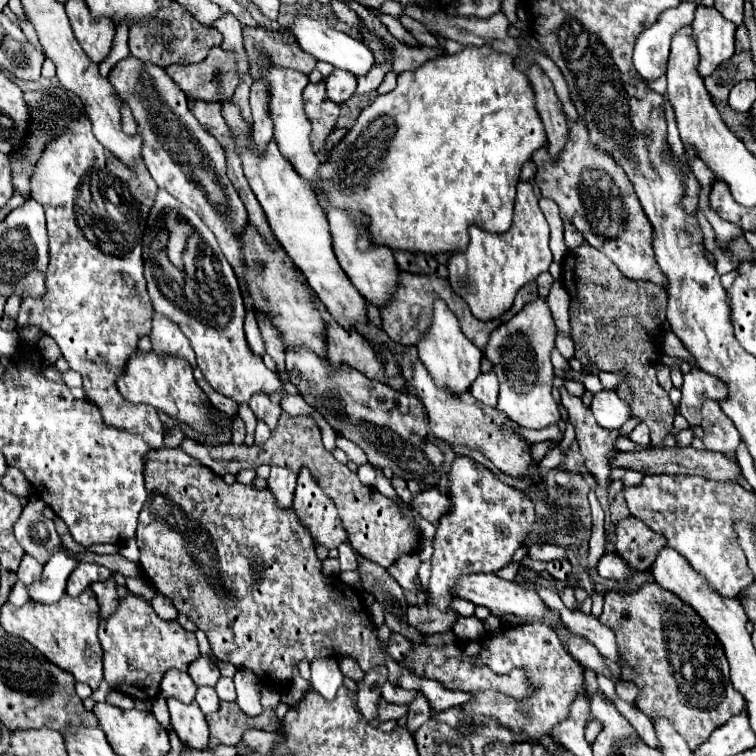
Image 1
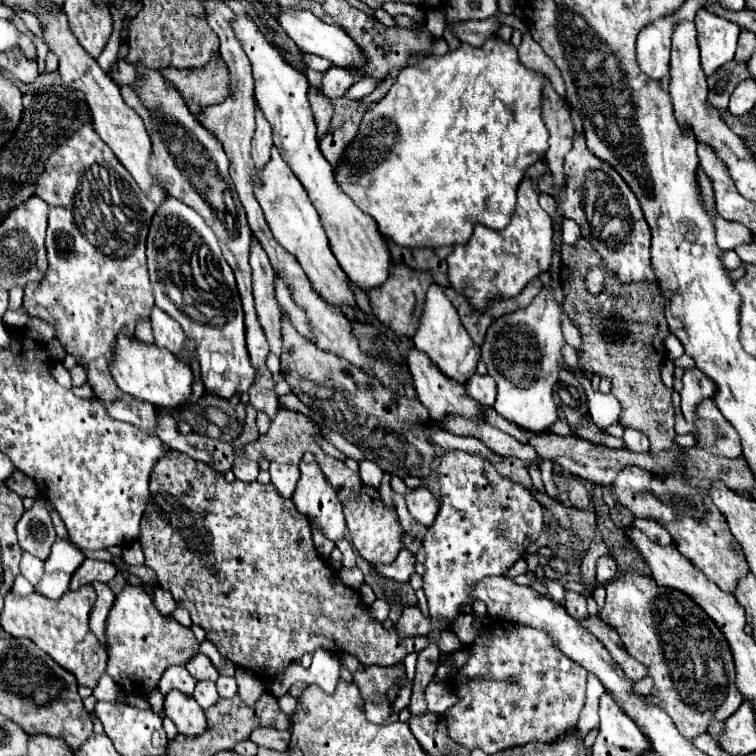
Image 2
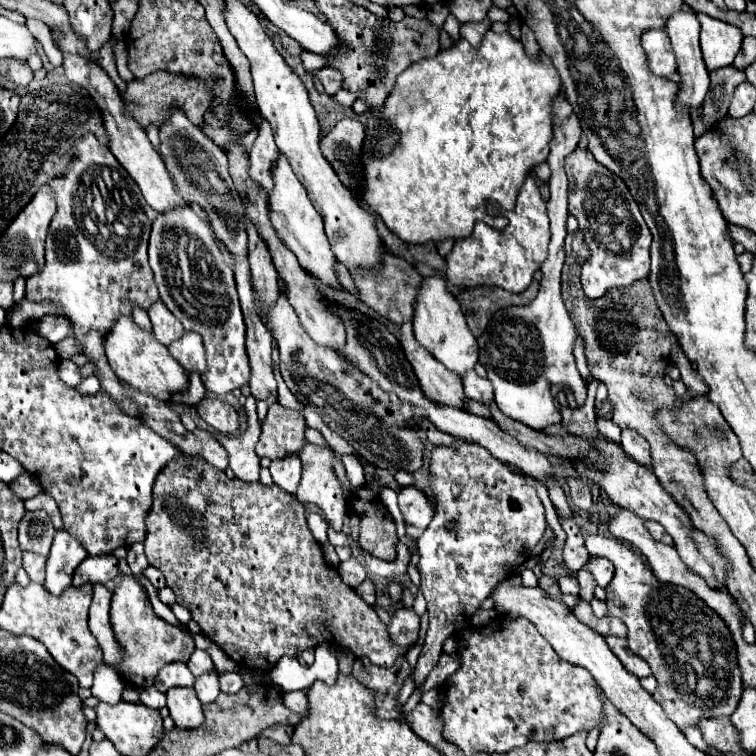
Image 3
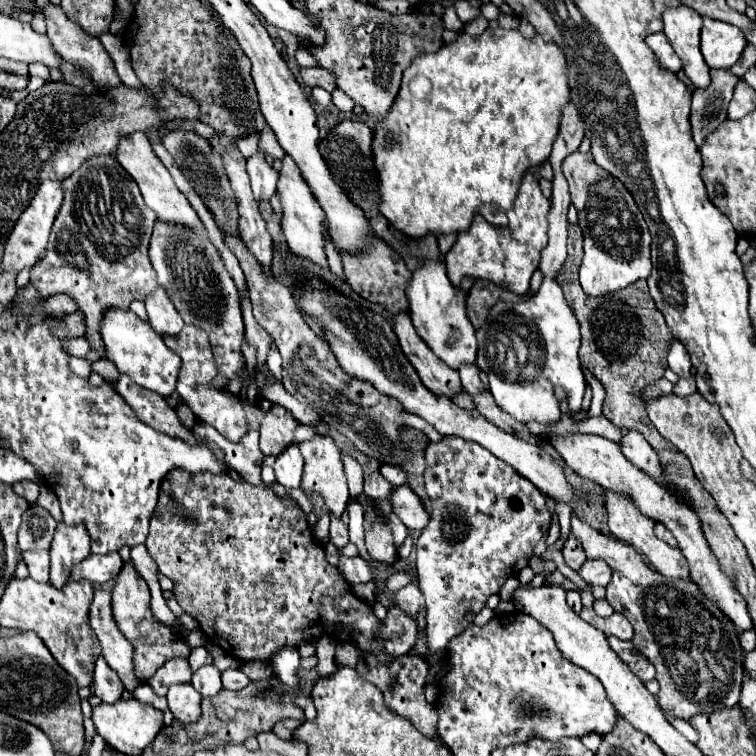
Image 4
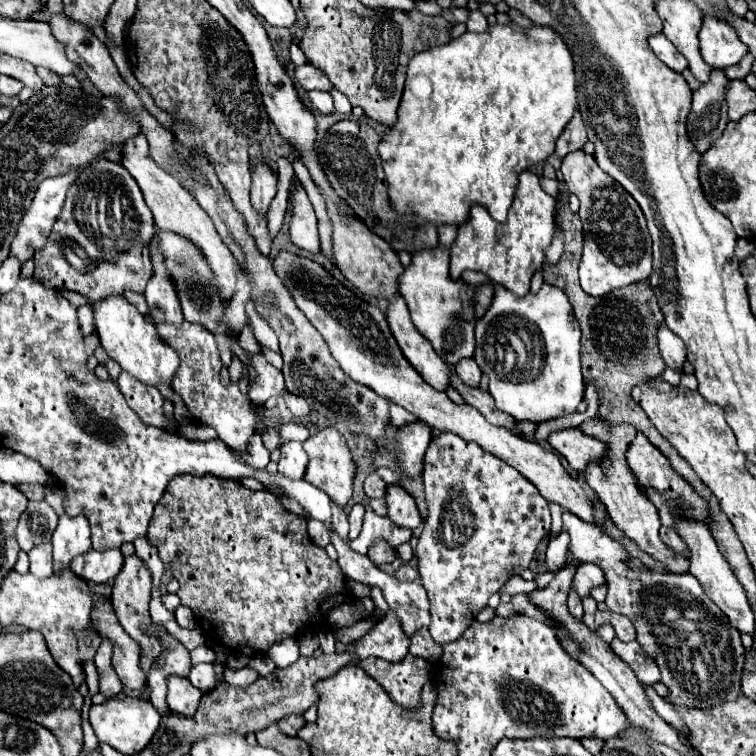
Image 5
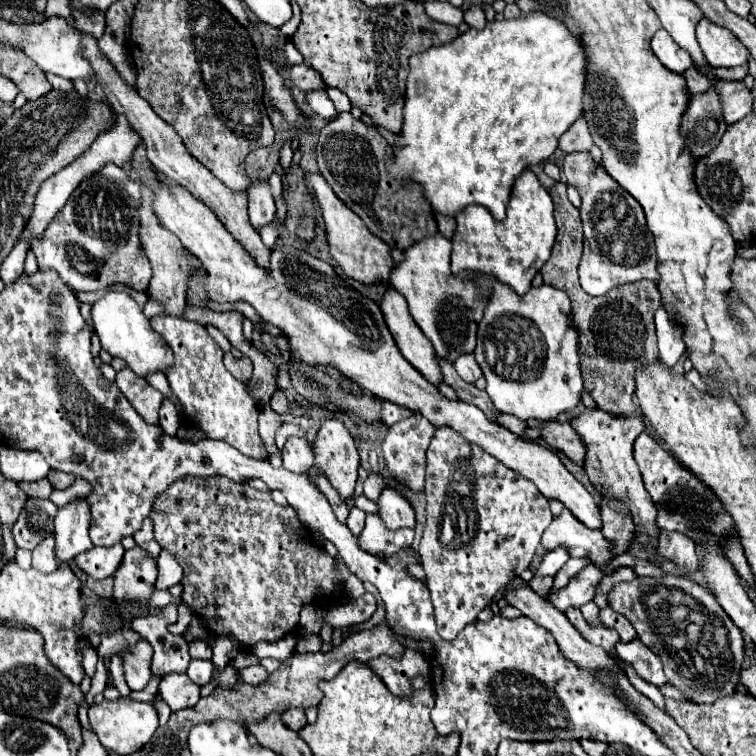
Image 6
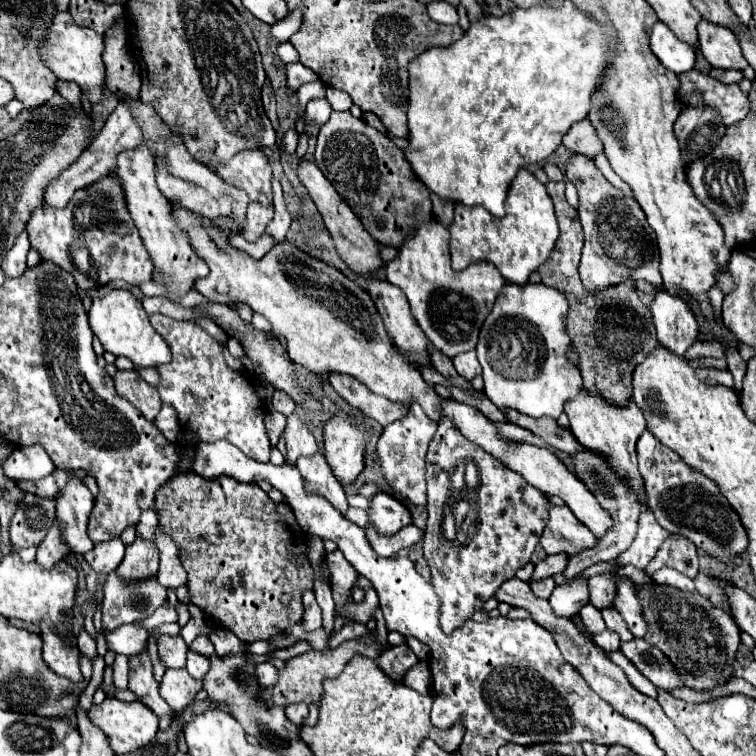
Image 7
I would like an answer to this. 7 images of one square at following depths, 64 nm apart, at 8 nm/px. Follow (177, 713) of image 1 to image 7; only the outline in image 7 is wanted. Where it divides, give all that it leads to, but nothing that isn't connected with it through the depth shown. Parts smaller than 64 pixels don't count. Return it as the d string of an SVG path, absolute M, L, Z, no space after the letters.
M166 670L160 682L160 696L174 712L184 710L188 704L192 704L200 690L202 682L192 680L192 676L188 676L186 670Z

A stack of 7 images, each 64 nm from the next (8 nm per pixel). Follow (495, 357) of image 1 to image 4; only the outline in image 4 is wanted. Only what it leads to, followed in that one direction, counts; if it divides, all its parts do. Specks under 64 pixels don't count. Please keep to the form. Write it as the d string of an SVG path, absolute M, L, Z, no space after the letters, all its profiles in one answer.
M568 102L562 108L560 132L552 144L552 154L548 158L554 170L554 178L552 178L552 198L550 198L550 214L548 214L550 242L544 248L540 262L540 270L544 274L542 286L526 302L518 302L518 304L500 302L498 306L494 306L484 328L476 332L478 338L476 364L488 374L490 392L496 404L524 424L528 422L552 424L560 420L562 412L560 412L560 402L556 398L556 388L566 388L566 398L572 412L578 412L582 408L582 398L586 390L586 380L578 360L580 326L564 300L562 288L556 282L556 276L566 260L566 230L568 230L566 212L570 208L570 194L568 194L568 182L562 174L562 160L578 150L582 138L584 138L584 126L578 118L574 104Z

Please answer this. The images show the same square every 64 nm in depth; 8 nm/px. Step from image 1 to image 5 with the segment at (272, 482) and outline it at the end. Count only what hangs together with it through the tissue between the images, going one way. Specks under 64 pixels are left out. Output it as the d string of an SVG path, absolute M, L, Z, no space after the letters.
M284 442L280 448L280 462L278 462L278 472L286 478L298 480L304 476L308 460L304 456L304 448L300 442Z

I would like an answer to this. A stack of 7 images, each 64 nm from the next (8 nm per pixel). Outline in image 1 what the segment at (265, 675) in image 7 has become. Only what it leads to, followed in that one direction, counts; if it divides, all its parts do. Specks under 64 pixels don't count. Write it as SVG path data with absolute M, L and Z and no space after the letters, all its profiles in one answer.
M220 678L216 684L216 692L218 698L224 702L234 702L236 700L236 690L234 690L234 682L230 678Z

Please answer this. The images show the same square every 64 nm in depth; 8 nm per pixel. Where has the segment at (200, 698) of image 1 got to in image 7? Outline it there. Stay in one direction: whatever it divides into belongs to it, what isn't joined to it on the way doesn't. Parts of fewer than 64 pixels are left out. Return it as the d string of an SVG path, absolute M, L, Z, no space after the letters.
M188 652L188 664L186 664L186 670L192 678L196 680L202 680L206 676L210 668L210 660L206 656L196 656L196 652Z

